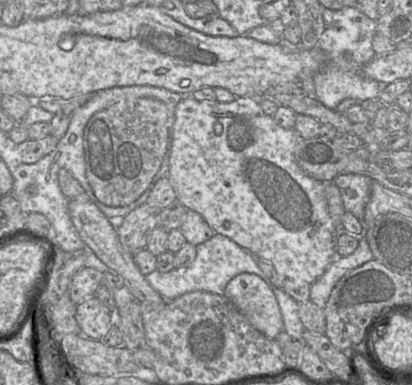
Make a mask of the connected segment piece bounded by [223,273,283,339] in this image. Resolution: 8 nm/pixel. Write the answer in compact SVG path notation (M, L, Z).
M256 274L236 275L226 285L223 295L266 337L275 339L283 330L277 298L267 283Z

